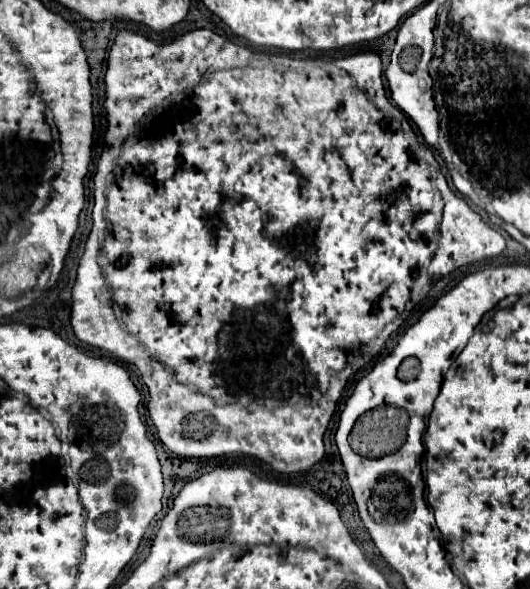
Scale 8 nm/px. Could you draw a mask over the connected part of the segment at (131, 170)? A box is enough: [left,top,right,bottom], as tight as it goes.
[71,29,513,473]

